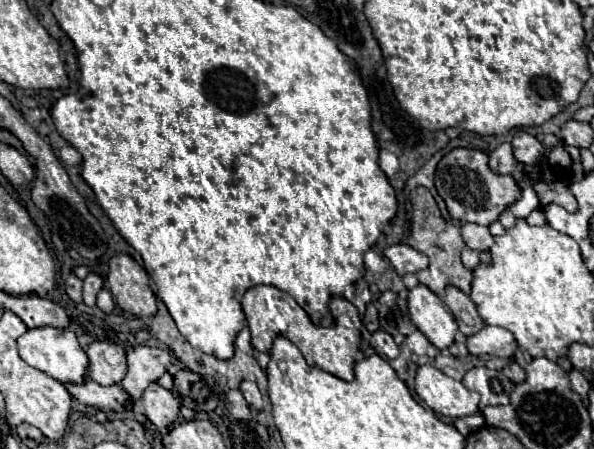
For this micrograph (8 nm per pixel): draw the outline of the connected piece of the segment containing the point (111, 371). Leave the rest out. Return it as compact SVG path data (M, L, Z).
M93 342L87 348L87 356L89 356L89 378L101 386L113 386L119 384L123 380L123 376L127 374L127 362L125 362L125 350L113 342Z

